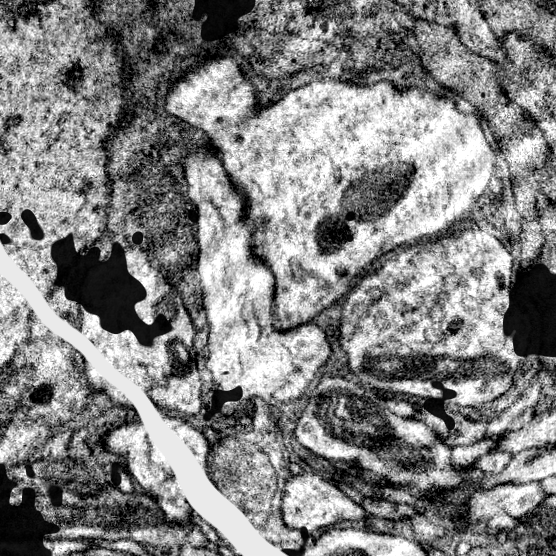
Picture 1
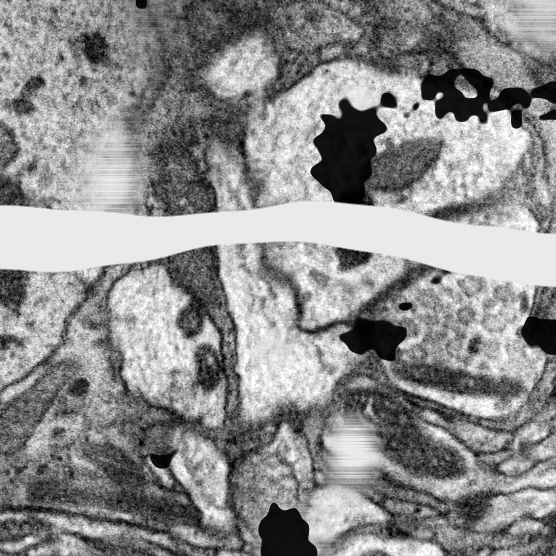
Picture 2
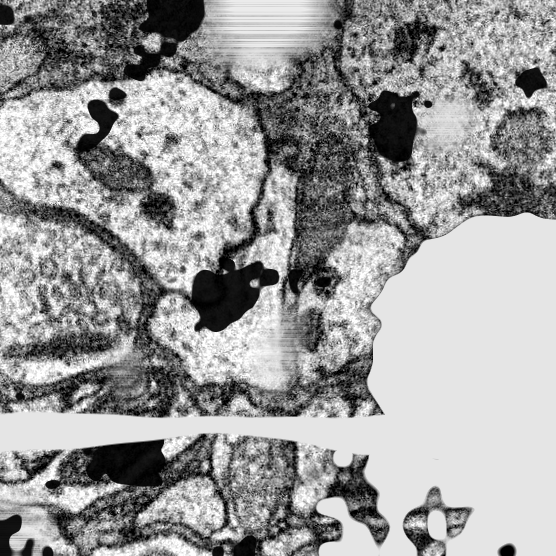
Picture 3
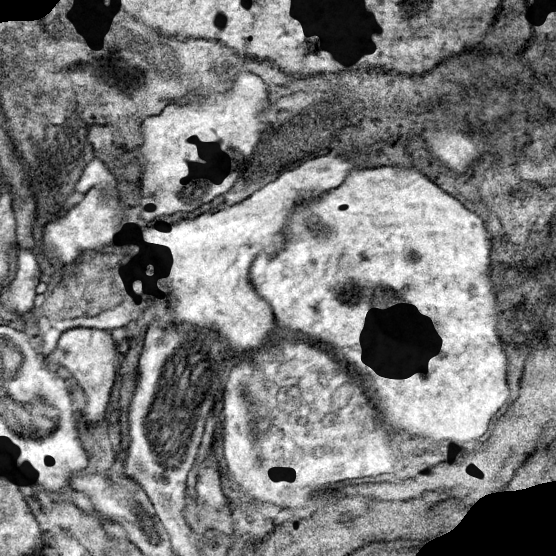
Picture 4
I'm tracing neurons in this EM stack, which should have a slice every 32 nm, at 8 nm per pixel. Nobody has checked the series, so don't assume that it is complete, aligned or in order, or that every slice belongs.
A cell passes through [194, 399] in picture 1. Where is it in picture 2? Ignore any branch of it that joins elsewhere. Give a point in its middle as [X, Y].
[171, 356]

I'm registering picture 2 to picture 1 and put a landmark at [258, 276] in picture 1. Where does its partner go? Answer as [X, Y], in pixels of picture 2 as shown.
[281, 284]

